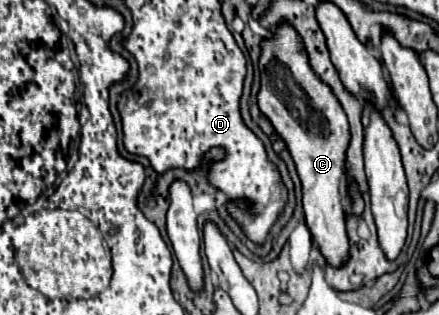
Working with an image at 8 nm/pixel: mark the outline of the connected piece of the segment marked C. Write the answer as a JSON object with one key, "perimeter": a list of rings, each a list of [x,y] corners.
{"perimeter":[[[288,24],[272,28],[272,38],[262,42],[260,72],[262,86],[258,92],[258,106],[272,122],[278,136],[286,142],[294,158],[302,180],[306,226],[326,262],[334,268],[342,268],[350,256],[346,218],[340,200],[340,184],[346,168],[344,158],[350,144],[350,126],[344,110],[328,84],[312,72],[308,56],[304,48],[300,48],[300,40],[296,40],[296,32],[292,32]]]}

